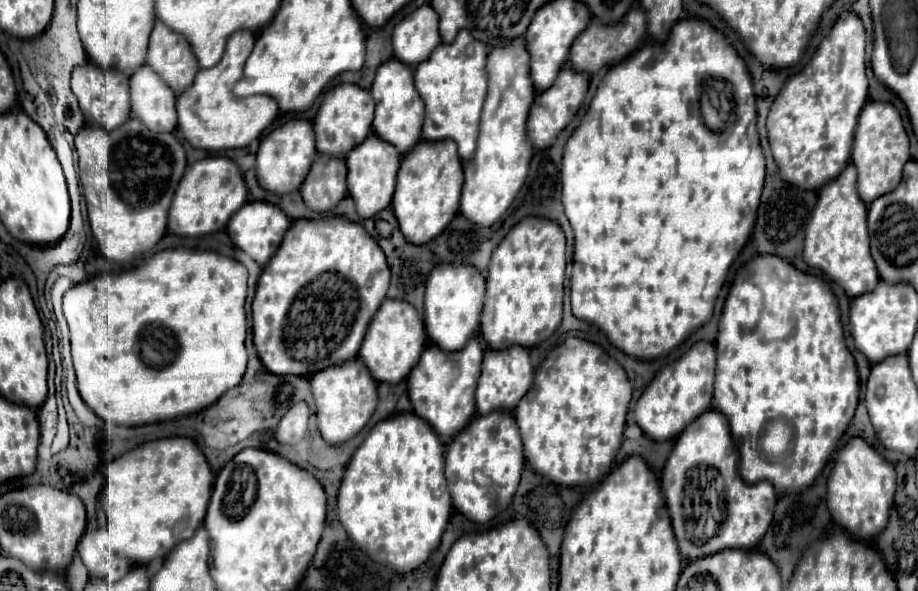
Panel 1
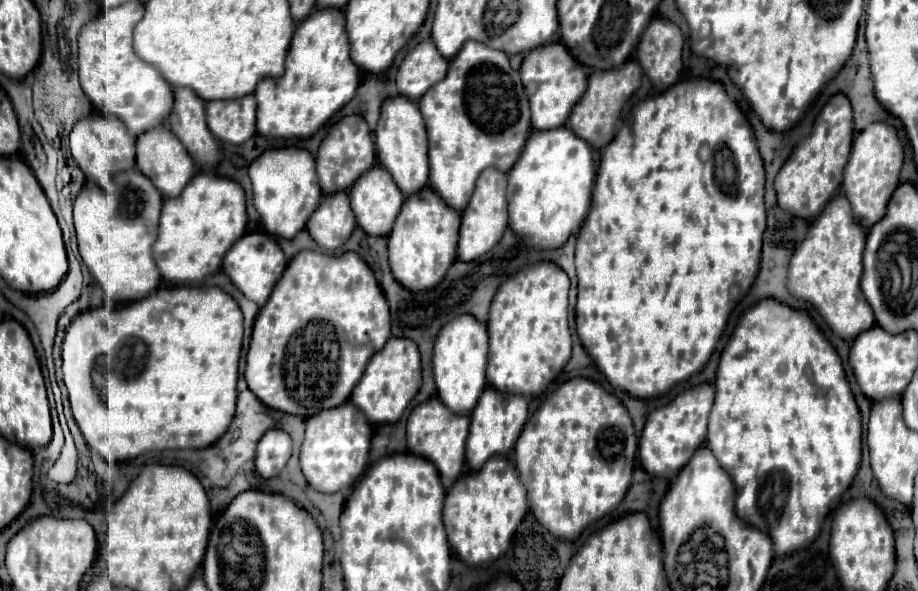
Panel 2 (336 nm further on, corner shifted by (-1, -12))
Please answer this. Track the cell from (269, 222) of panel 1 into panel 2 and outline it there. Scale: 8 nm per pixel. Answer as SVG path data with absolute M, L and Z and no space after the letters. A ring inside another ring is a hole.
M246 233L242 235L224 255L222 269L232 279L232 283L252 301L256 301L260 307L268 301L268 295L272 293L272 287L276 279L280 279L282 271L286 267L286 257L280 245L266 233Z

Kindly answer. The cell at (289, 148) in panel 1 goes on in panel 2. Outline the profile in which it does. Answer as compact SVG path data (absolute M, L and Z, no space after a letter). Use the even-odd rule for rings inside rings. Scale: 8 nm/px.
M298 147L266 149L252 161L248 173L254 191L254 207L262 219L262 225L266 227L266 233L292 239L300 229L304 229L308 215L312 215L322 197L322 189L316 179L314 157L310 151Z

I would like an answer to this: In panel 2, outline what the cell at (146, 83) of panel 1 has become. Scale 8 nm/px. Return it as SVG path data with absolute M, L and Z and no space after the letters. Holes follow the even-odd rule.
M158 125L158 127L152 127L146 133L138 135L136 165L140 171L144 171L144 175L148 175L152 179L152 183L156 183L156 189L164 197L180 195L180 191L186 187L186 183L190 181L192 171L194 171L192 157L188 155L188 151L180 143L180 139L176 139L176 135L172 133L172 129L168 125Z

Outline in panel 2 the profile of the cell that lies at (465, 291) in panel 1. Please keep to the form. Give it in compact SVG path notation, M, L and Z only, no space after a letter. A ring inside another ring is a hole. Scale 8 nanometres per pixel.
M464 313L446 323L434 343L434 381L438 397L454 413L472 413L480 391L486 387L486 355L488 355L488 331L474 315Z

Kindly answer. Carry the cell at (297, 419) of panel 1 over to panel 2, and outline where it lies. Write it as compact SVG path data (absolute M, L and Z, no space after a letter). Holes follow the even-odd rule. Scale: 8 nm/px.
M270 429L258 441L256 449L256 471L264 477L276 477L292 455L292 437L282 429Z

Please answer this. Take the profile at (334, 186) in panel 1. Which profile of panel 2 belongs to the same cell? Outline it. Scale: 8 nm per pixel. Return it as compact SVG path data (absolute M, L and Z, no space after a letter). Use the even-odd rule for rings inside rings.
M346 191L322 195L318 209L310 215L306 231L322 249L338 249L354 231L356 219Z

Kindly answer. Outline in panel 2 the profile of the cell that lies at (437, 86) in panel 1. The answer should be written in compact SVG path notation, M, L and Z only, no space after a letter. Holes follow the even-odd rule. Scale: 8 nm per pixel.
M468 41L450 61L448 75L444 83L436 83L424 99L420 99L420 113L428 129L430 143L430 187L456 211L462 211L472 197L478 175L488 167L500 167L500 171L510 171L516 163L532 127L530 127L530 105L520 83L520 75L510 67L508 55L496 51L480 41Z

